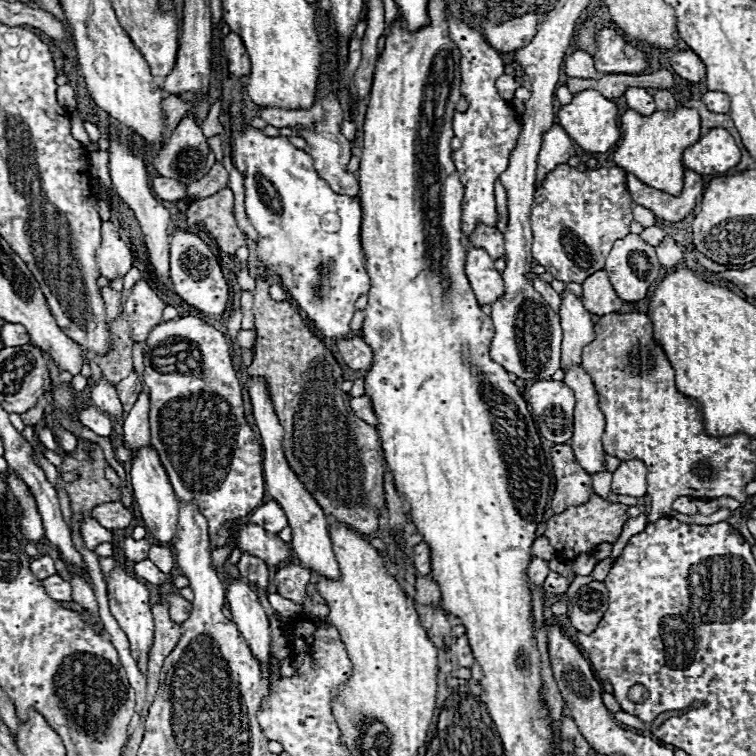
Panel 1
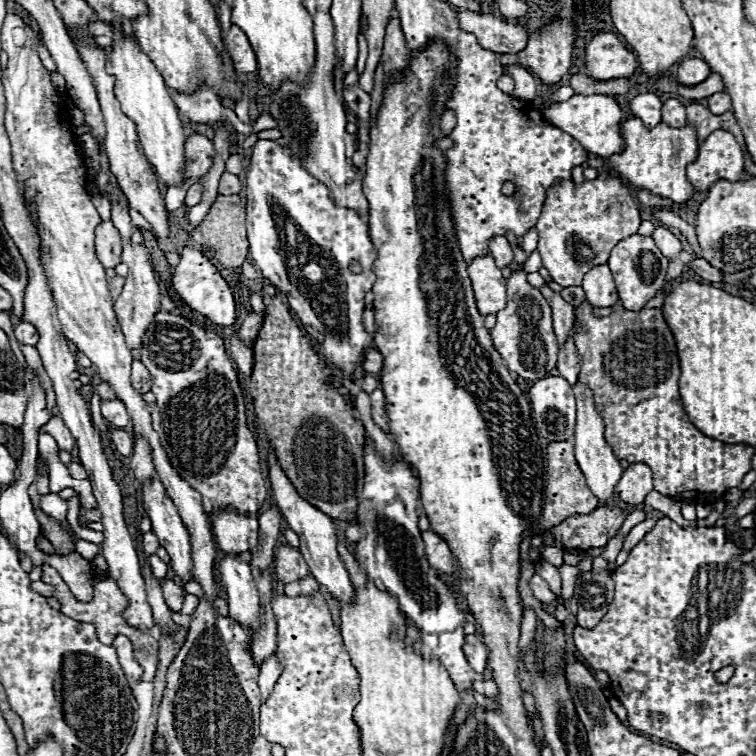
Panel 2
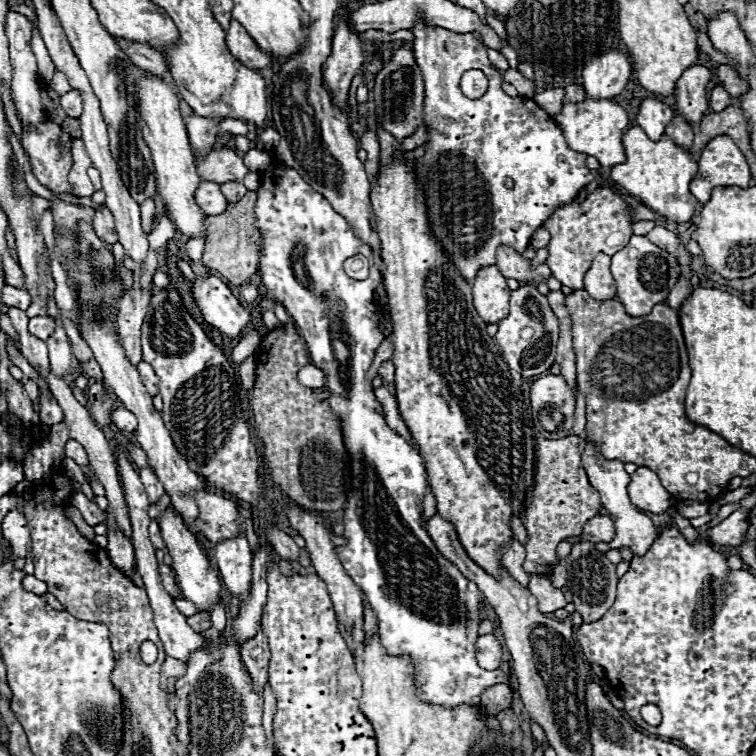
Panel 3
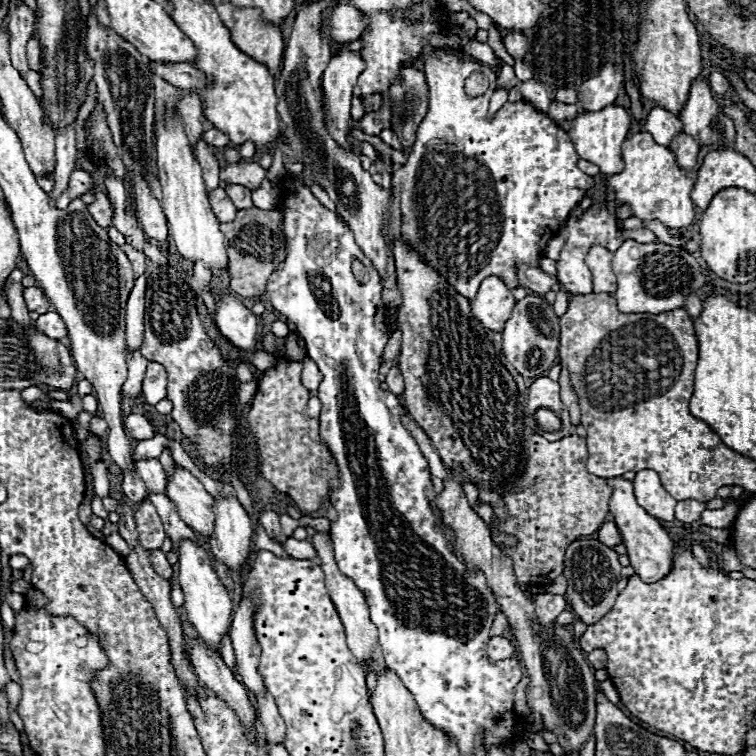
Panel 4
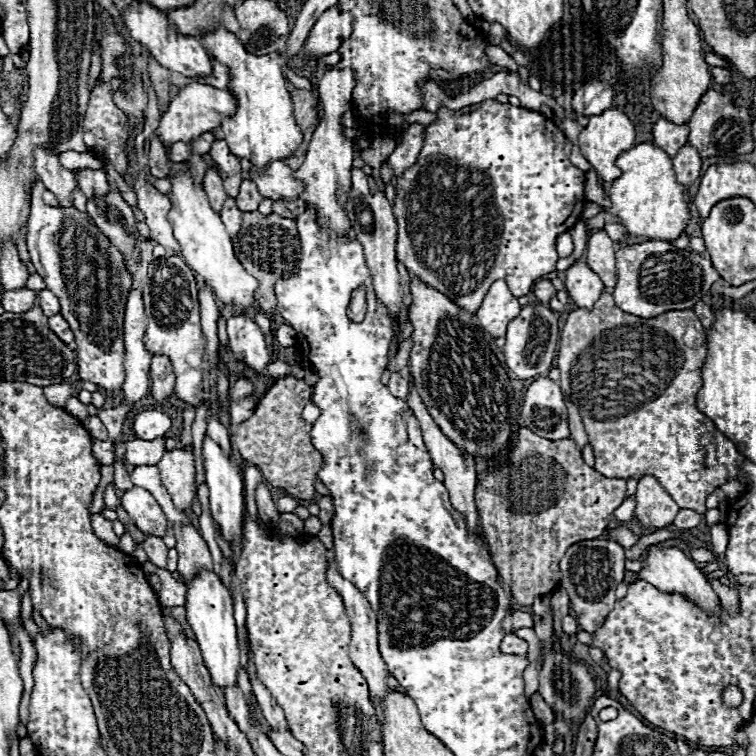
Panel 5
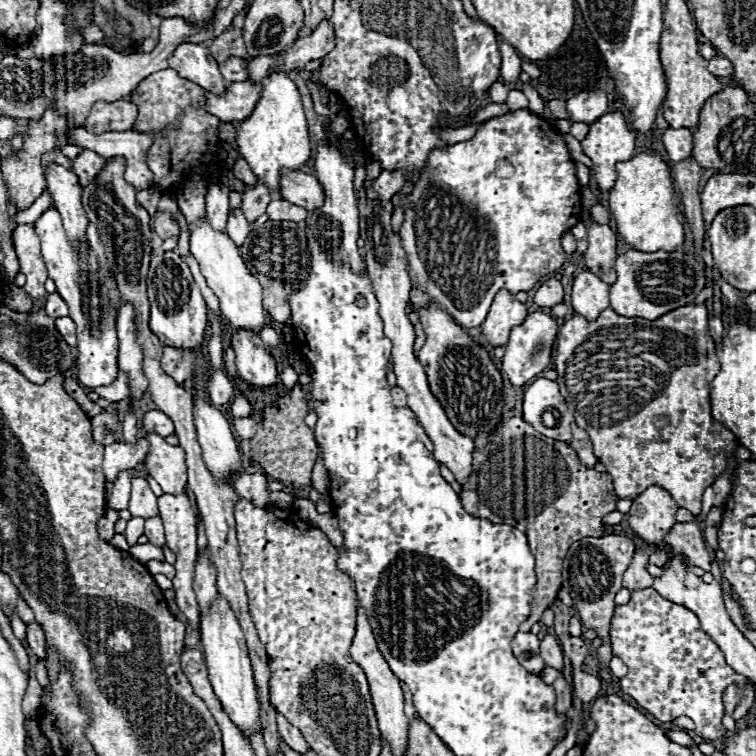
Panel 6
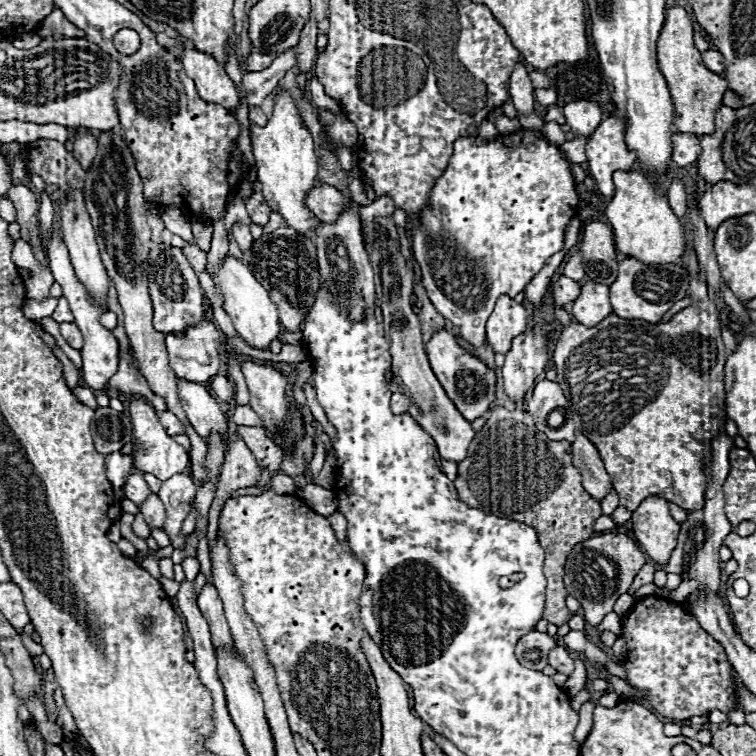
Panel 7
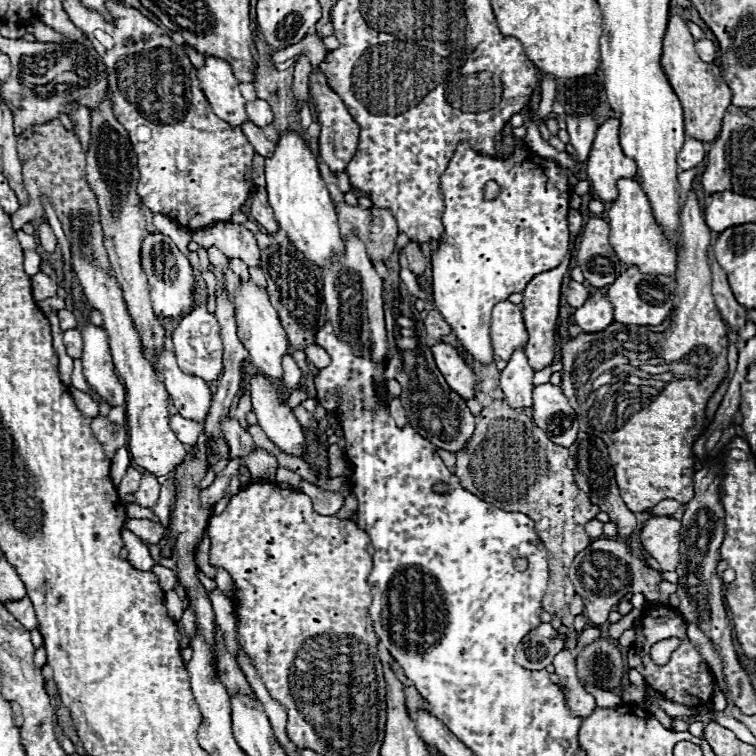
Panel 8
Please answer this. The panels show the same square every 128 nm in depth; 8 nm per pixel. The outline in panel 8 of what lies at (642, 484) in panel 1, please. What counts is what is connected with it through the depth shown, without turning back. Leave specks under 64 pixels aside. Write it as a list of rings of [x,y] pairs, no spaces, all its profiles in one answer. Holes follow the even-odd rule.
[[[652,514],[642,528],[640,540],[664,572],[676,570],[680,562],[680,520]]]

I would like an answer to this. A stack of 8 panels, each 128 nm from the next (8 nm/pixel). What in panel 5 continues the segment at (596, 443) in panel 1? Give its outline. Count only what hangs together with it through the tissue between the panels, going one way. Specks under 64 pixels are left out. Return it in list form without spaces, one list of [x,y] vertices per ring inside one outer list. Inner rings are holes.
[[[628,496],[622,500],[620,508],[616,508],[614,516],[620,522],[632,522],[634,520],[634,508],[636,508],[636,500],[634,500],[634,496]],[[652,544],[648,548],[648,554],[642,558],[644,560],[644,568],[638,572],[638,578],[650,582],[652,586],[660,588],[662,592],[678,592],[686,598],[690,598],[692,602],[696,602],[702,610],[706,612],[716,612],[720,606],[720,600],[716,596],[716,592],[712,590],[712,586],[706,582],[706,578],[700,574],[698,566],[676,546],[672,548],[662,548],[662,544]]]

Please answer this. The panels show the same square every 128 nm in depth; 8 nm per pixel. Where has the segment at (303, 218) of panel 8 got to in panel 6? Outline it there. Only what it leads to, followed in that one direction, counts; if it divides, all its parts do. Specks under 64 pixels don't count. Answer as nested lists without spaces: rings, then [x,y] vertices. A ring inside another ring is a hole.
[[[284,52],[272,54],[272,56],[256,56],[256,58],[244,58],[248,80],[262,86],[260,100],[256,102],[254,112],[240,122],[236,144],[240,156],[250,164],[252,172],[272,190],[278,190],[280,182],[280,170],[298,170],[310,160],[310,138],[308,138],[308,124],[302,110],[302,100],[296,84],[288,78],[284,70],[272,72],[272,68],[280,66],[280,60]]]

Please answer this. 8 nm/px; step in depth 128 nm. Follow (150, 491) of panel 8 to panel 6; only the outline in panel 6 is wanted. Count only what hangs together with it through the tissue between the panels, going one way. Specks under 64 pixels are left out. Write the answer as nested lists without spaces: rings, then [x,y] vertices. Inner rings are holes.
[[[160,516],[146,520],[146,524],[144,524],[144,536],[148,538],[150,544],[154,544],[154,546],[158,546],[158,548],[164,548],[164,546],[166,546],[166,540],[164,540],[164,526],[162,526]]]

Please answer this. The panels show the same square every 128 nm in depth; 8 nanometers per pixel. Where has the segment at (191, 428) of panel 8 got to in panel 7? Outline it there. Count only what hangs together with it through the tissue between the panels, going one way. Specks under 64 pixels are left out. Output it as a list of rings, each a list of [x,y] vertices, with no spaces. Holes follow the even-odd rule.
[[[164,412],[164,414],[160,414],[160,422],[162,422],[162,426],[166,428],[166,432],[168,432],[170,436],[174,436],[174,434],[182,434],[182,424],[180,424],[180,420],[178,420],[172,412]]]

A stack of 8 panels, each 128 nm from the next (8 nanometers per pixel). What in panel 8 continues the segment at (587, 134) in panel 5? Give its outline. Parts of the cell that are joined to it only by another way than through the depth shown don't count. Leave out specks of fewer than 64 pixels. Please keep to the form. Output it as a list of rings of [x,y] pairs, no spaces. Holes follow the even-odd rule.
[[[608,118],[604,124],[600,124],[586,160],[588,182],[604,202],[614,202],[618,198],[616,182],[620,178],[636,176],[636,162],[624,156],[620,148],[618,128],[620,122],[616,118]]]

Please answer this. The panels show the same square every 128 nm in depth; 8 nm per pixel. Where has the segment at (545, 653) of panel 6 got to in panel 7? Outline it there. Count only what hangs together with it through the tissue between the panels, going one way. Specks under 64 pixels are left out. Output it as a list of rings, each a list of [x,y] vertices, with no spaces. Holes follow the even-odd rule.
[[[562,644],[550,650],[550,654],[548,654],[548,664],[550,664],[552,668],[556,668],[556,672],[566,674],[566,676],[570,676],[572,670],[574,670],[574,660],[572,660],[572,656],[568,654],[566,646],[562,646]]]

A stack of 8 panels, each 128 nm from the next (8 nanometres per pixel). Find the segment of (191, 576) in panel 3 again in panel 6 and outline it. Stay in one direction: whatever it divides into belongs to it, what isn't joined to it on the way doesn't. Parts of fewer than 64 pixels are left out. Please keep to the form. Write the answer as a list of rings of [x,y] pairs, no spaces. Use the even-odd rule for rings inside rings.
[[[222,594],[216,596],[216,600],[206,612],[200,612],[200,642],[208,664],[210,684],[214,688],[214,694],[220,698],[224,710],[246,736],[252,730],[260,732],[256,684],[254,684],[254,672],[248,658],[248,650],[246,650],[246,640],[236,620],[236,614],[232,612],[228,600]]]

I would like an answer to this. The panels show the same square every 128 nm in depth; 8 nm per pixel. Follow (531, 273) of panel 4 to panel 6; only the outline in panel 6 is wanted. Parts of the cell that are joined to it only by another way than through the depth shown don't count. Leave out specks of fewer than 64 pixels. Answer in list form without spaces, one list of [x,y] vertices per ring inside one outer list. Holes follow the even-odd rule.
[[[556,278],[546,280],[534,294],[534,302],[542,308],[552,308],[564,300],[564,290],[562,284]]]

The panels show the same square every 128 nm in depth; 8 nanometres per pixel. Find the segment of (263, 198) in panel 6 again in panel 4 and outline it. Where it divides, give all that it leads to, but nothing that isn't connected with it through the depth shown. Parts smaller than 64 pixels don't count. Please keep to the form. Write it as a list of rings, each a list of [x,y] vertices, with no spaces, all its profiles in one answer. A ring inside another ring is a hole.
[[[230,184],[230,186],[226,188],[226,194],[230,196],[230,200],[234,202],[234,206],[236,206],[238,210],[242,210],[242,208],[250,208],[250,206],[252,206],[250,190],[244,188],[244,186],[240,186],[240,184]]]

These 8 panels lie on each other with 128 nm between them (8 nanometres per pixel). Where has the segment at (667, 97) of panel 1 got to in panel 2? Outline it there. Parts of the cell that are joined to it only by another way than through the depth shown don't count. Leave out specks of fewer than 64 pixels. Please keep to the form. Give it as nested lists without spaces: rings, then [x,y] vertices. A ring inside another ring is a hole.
[[[668,98],[662,104],[662,122],[666,122],[668,126],[680,128],[686,124],[686,112],[684,112],[684,104],[680,104],[676,98]]]

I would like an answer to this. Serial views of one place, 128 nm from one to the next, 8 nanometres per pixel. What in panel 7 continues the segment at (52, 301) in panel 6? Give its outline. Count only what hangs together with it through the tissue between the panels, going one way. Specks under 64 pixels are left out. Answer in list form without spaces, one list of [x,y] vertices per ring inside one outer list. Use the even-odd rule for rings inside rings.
[[[58,298],[58,306],[56,306],[56,310],[52,312],[52,318],[56,320],[56,322],[72,322],[74,320],[74,316],[72,316],[72,312],[70,312],[70,308],[68,308],[68,302],[64,300],[64,298]]]

